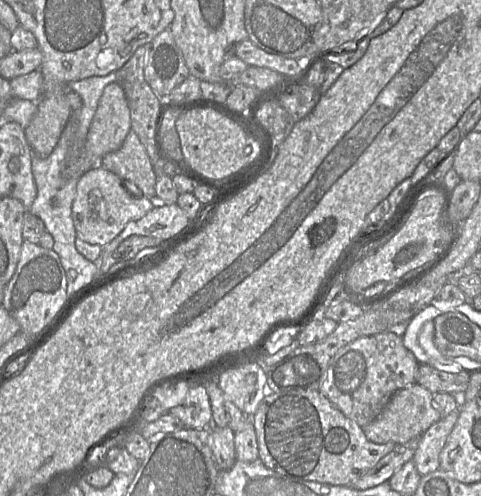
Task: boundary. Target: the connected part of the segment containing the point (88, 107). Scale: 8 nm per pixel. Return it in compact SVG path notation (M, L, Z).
M111 72L106 76L88 77L67 84L67 92L73 91L82 99L81 108L73 111L73 118L78 121L78 137L80 139L84 140L87 136L104 88L115 81L116 72Z

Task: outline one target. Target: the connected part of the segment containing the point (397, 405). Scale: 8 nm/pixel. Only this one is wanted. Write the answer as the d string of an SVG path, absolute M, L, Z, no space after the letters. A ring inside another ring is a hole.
M418 383L396 391L377 418L363 428L366 437L373 443L393 442L404 444L420 438L434 423L441 419L441 413L433 401L433 393Z

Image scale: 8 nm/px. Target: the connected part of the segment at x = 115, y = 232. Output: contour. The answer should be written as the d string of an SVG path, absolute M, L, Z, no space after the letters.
M98 164L80 177L76 185L72 203L76 237L89 244L105 246L123 231L128 222L142 218L156 203L156 199L131 195L116 174Z

